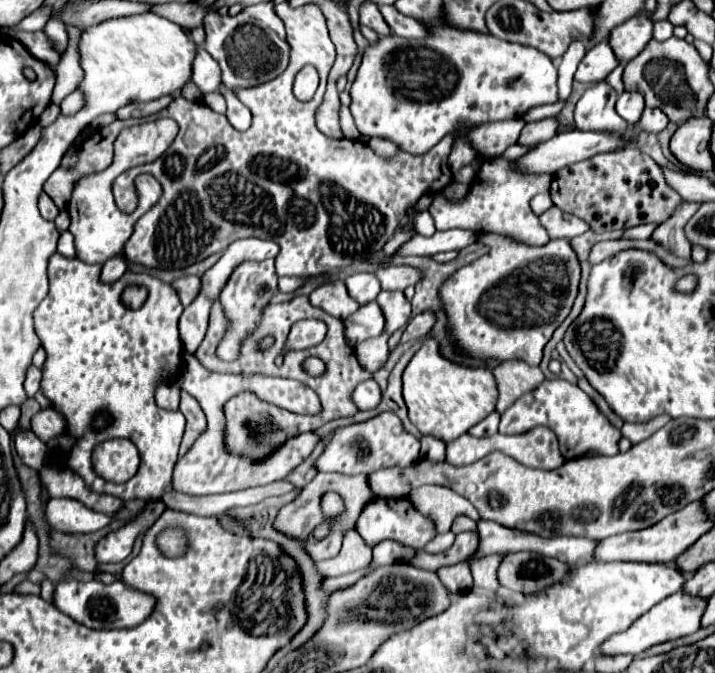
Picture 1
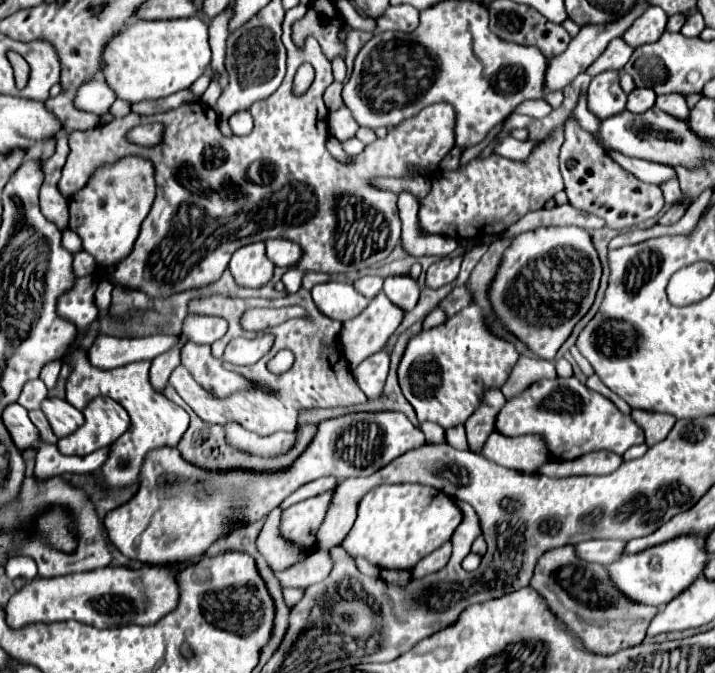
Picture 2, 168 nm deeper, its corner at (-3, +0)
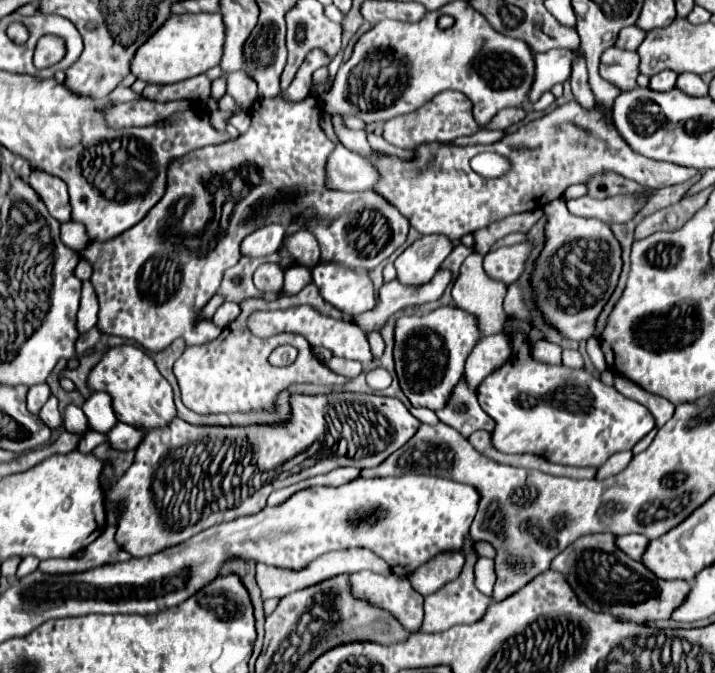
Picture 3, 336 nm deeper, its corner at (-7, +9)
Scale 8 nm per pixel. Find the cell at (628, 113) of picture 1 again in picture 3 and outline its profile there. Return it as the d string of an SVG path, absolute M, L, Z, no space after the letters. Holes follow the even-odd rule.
M664 70L664 72L660 72L660 74L656 74L656 76L650 78L648 88L652 88L654 92L668 92L668 90L674 88L674 84L676 84L676 76L678 76L676 72Z

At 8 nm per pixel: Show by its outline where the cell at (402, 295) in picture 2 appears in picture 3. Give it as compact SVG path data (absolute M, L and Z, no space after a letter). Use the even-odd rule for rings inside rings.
M422 236L408 246L394 262L398 280L404 286L420 286L432 280L442 260L450 254L452 244L446 236Z

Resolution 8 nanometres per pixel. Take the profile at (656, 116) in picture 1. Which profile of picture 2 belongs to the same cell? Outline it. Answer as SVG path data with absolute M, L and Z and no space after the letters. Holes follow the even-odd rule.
M670 93L670 95L660 95L656 99L656 105L664 109L666 113L672 113L674 117L688 117L690 109L686 105L686 97L680 93Z

